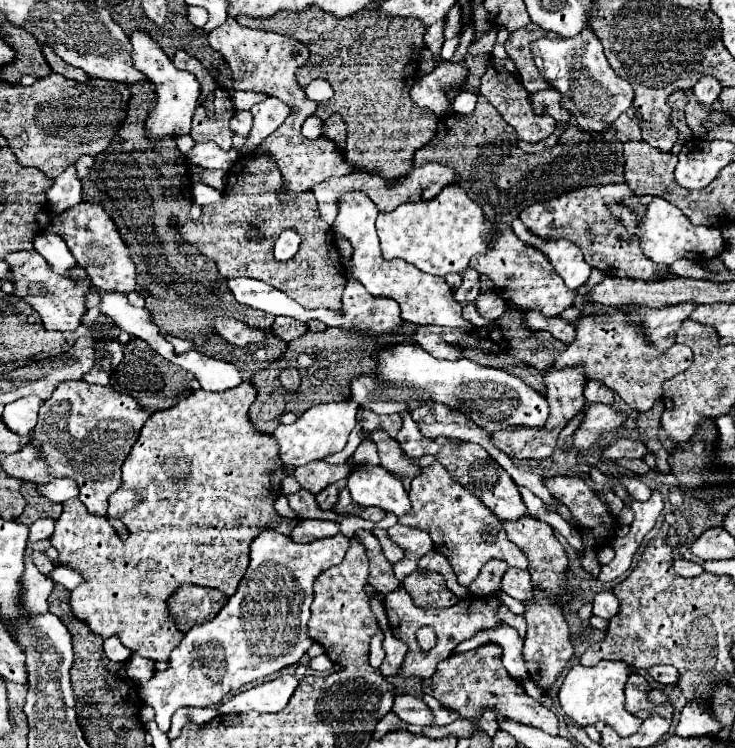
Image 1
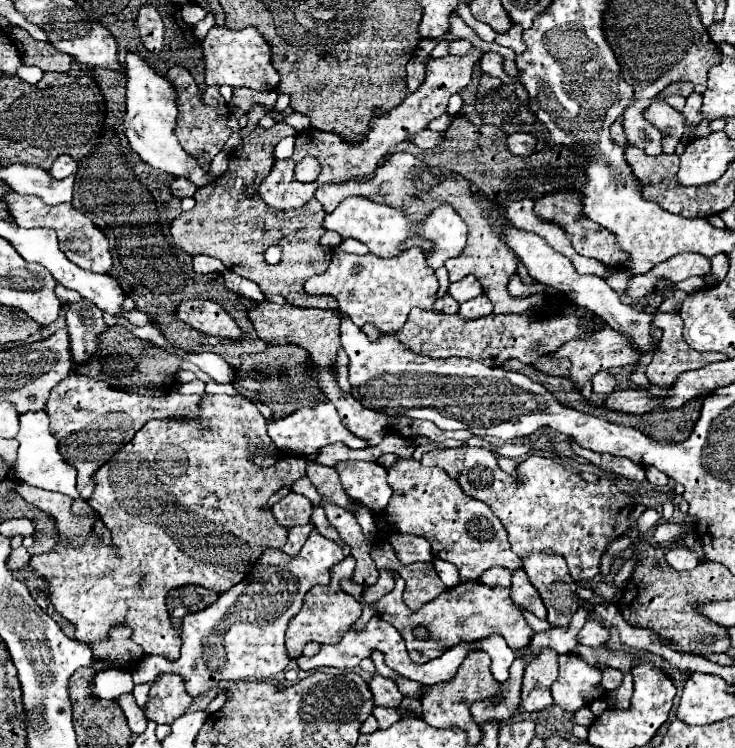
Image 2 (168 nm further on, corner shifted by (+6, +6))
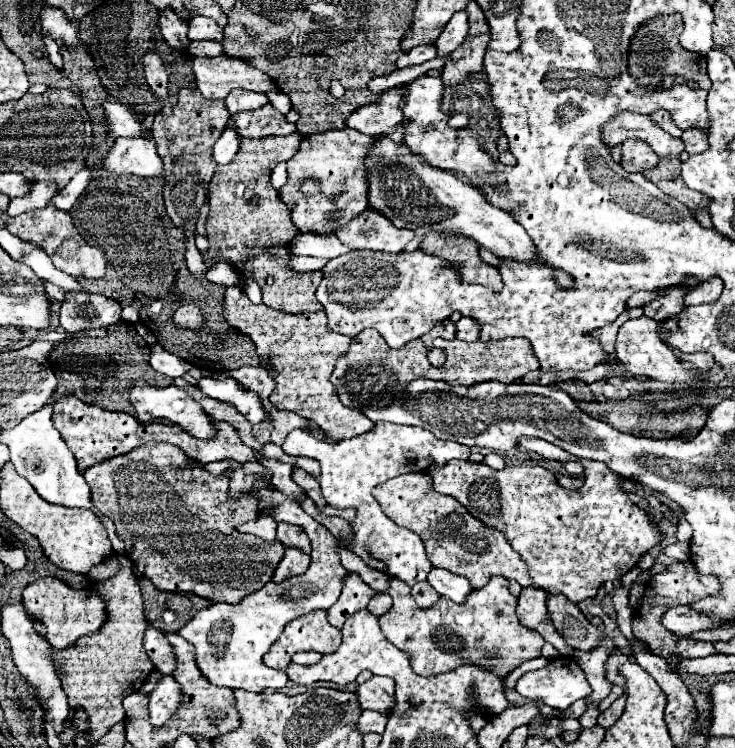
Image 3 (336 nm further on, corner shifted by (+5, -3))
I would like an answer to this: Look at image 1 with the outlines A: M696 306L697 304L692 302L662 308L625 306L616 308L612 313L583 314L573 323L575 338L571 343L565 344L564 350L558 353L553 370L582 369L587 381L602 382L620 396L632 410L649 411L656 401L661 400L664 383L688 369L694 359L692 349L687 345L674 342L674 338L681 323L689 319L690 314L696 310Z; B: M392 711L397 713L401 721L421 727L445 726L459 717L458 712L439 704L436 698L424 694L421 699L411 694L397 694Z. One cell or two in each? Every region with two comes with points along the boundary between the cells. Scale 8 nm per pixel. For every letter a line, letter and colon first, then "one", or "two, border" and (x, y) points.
A: two, border (637, 310), (629, 317), (641, 325), (648, 340), (655, 347), (666, 349), (674, 343)
B: two, border (422, 698), (423, 702), (433, 713), (433, 725)

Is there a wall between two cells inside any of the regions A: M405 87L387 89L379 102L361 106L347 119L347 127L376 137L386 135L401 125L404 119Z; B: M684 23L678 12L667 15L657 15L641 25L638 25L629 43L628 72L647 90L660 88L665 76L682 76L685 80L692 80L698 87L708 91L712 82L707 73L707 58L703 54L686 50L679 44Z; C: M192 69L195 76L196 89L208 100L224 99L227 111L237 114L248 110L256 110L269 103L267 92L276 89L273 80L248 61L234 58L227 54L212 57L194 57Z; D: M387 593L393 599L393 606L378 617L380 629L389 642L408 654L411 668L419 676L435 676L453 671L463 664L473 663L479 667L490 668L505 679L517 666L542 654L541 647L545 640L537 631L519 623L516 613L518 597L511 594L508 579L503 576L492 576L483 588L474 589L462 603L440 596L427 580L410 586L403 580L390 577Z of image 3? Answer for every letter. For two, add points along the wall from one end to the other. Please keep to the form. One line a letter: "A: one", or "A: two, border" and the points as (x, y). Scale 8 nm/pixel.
A: one
B: one
C: two, border (265, 95), (258, 91), (236, 88), (224, 99)
D: two, border (411, 586), (409, 588), (410, 596), (421, 608), (429, 607), (440, 596)

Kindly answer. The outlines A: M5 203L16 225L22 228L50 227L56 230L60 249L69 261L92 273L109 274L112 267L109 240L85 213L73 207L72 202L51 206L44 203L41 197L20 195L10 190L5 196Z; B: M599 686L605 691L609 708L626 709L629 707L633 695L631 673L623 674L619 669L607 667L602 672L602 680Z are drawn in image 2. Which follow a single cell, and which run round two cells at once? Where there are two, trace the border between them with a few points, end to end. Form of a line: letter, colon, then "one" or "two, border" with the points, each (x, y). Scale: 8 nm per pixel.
A: one
B: two, border (623, 674), (619, 685), (605, 694)

